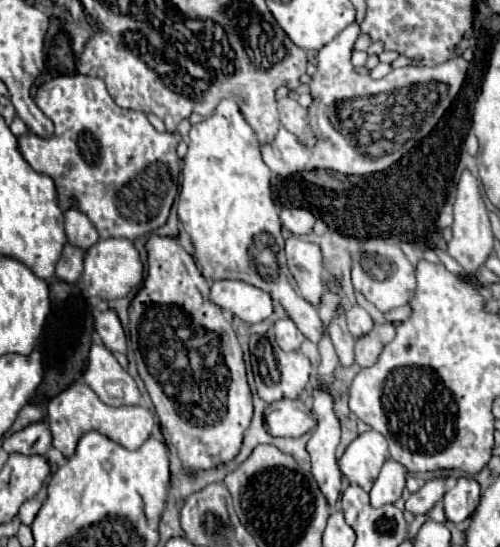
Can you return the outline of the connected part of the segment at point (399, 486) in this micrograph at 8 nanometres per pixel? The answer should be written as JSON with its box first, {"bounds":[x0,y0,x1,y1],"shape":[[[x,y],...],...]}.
{"bounds":[370,460,406,508],"shape":[[[386,460],[372,490],[370,490],[370,504],[374,508],[384,504],[394,504],[406,488],[406,468],[396,460]]]}

